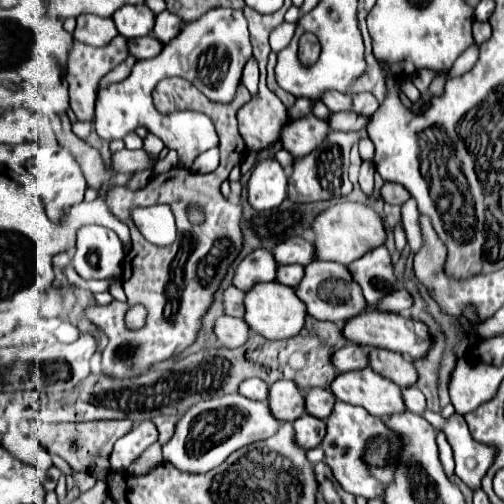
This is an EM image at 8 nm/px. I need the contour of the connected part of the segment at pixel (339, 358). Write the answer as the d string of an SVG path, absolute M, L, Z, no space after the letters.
M347 344L341 350L337 350L331 358L333 366L339 372L349 372L349 370L361 370L367 364L367 348L359 346L359 344Z

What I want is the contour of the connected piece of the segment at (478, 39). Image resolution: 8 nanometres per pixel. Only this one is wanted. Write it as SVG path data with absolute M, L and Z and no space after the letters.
M473 22L473 38L475 38L475 44L483 44L485 40L491 38L491 26L487 22Z

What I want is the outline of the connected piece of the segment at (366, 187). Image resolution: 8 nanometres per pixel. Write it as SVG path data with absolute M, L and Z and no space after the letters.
M365 160L359 172L359 184L365 194L373 192L373 176L375 176L375 164L371 160Z

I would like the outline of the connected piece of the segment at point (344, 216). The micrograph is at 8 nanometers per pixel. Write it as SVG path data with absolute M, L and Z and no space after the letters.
M343 202L327 208L321 212L315 222L315 250L317 250L317 260L333 260L341 264L351 264L353 260L359 260L365 256L365 252L383 246L387 240L387 230L383 226L381 216L367 204L355 204L355 202Z

